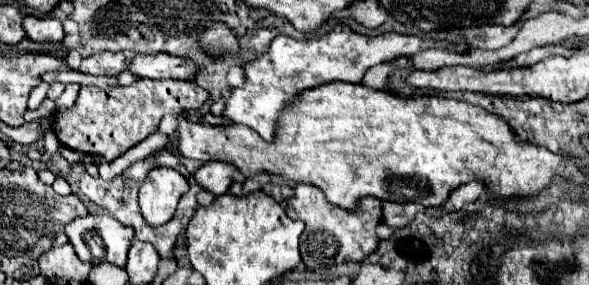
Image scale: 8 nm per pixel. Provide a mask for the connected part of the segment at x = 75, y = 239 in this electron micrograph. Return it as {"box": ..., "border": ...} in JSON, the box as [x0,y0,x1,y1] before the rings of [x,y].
{"box":[67,215,133,267],"border":[[[87,215],[67,225],[69,241],[81,261],[99,265],[103,261],[117,267],[127,265],[127,251],[133,243],[133,229],[121,225],[111,215]]]}

